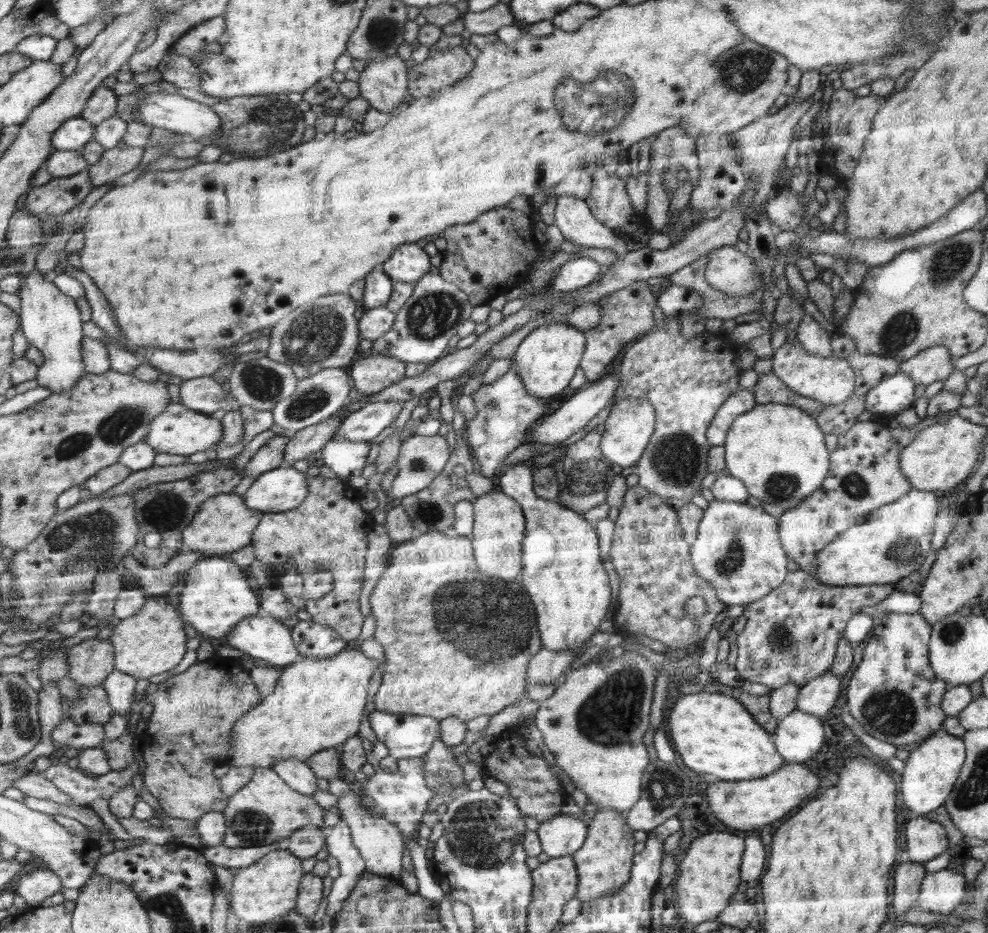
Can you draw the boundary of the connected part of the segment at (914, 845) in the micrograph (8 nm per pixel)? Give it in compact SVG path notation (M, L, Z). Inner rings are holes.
M916 818L906 824L904 830L906 852L910 860L915 863L925 863L949 848L946 828L936 822Z

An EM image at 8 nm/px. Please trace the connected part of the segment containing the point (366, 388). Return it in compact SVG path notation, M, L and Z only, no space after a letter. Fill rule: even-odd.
M368 355L348 368L354 388L363 395L372 395L396 385L407 374L407 362L386 355Z

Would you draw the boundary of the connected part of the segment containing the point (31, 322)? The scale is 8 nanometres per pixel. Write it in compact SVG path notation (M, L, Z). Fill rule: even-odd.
M36 270L31 271L21 282L17 296L22 301L19 315L22 334L45 358L37 370L38 387L50 389L56 394L69 393L86 374L82 353L85 336L80 308L69 295L63 294L52 281L48 282L46 276L40 276Z

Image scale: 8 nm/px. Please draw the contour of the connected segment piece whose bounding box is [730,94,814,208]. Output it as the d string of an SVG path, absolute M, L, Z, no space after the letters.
M796 94L787 105L781 107L775 114L766 115L764 118L751 122L748 126L740 128L740 130L731 132L730 136L736 140L736 149L742 154L741 166L745 169L746 175L757 182L753 198L754 207L761 208L769 200L768 194L774 189L775 172L779 169L780 162L785 160L784 157L788 152L788 147L793 141L792 136L796 131L796 124L810 110L812 102L814 102L812 97L802 100Z

